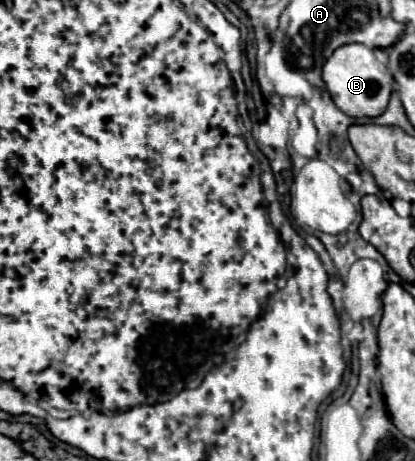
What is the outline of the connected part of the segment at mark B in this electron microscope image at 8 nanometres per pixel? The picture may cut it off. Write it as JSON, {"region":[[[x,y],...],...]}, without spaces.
{"region":[[[359,44],[341,46],[339,50],[335,50],[335,54],[323,66],[323,82],[335,106],[351,118],[361,118],[361,116],[375,118],[383,114],[391,98],[393,84],[395,84],[391,72],[387,70],[385,64],[381,64],[375,58],[373,50],[367,46],[359,46]]]}

